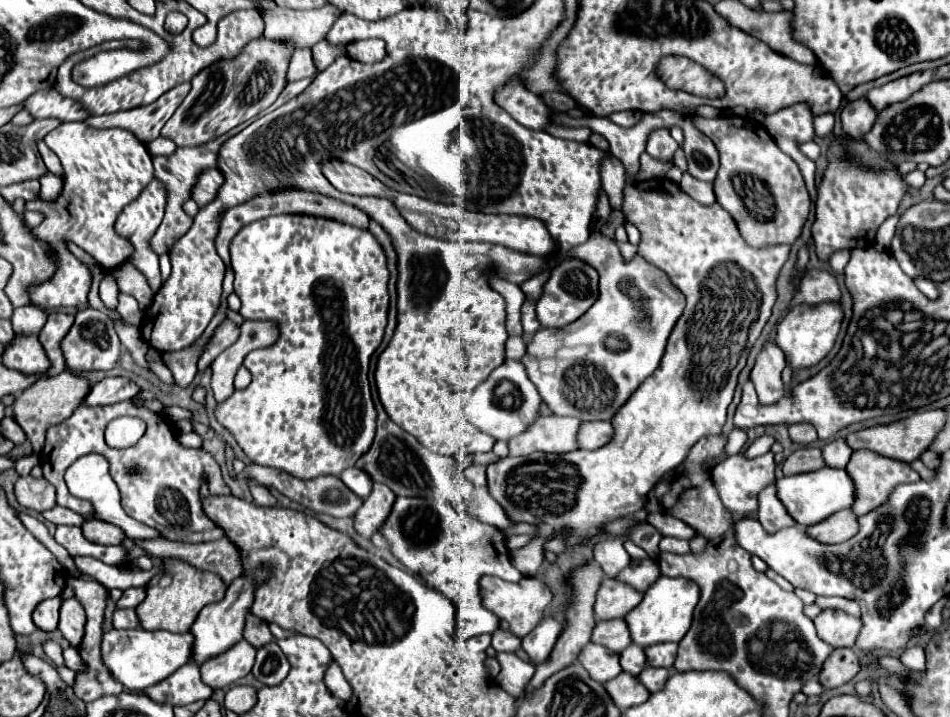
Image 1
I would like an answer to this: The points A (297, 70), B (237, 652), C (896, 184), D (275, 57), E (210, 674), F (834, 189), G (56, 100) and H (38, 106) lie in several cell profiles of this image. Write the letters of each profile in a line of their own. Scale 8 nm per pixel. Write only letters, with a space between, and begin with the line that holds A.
A
B E
C F
D
G H

